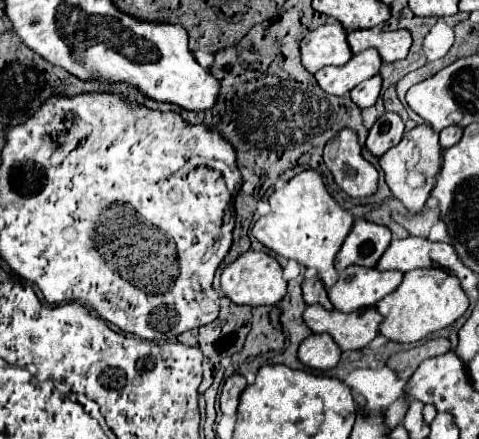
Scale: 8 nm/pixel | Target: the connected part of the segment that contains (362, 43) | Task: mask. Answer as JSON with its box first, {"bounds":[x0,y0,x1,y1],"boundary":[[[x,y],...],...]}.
{"bounds":[348,28,410,62],"boundary":[[[380,28],[370,30],[354,30],[348,34],[348,44],[352,54],[360,54],[368,48],[376,48],[382,62],[398,62],[404,60],[410,52],[410,32],[396,30],[396,32],[382,32]]]}

